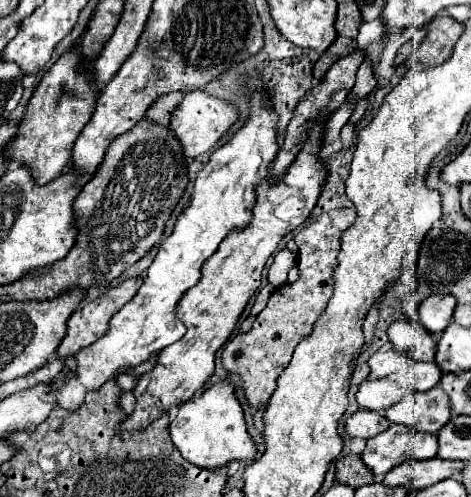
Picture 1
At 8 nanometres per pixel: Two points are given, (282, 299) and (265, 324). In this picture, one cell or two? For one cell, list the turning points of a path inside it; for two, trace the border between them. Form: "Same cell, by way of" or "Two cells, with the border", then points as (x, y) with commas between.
Same cell, by way of (273, 313)

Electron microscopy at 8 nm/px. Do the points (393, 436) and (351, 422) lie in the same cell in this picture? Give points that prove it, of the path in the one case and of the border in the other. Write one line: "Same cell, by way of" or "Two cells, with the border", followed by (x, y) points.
Two cells, with the border (367, 440), (386, 431), (391, 423)

